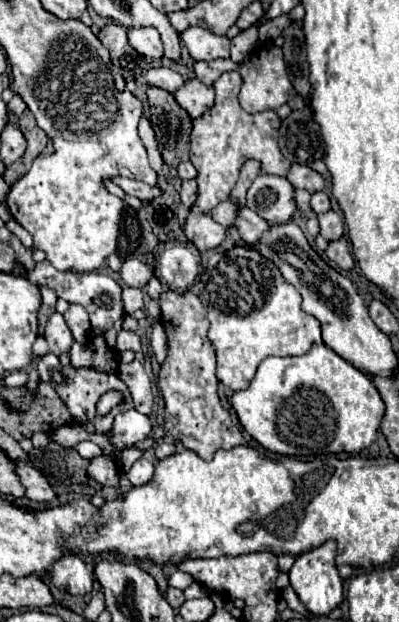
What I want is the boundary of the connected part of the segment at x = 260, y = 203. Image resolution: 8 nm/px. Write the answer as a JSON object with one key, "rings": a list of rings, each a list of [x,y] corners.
{"rings":[[[260,174],[248,190],[248,208],[268,224],[286,224],[296,212],[292,184],[282,176]]]}

